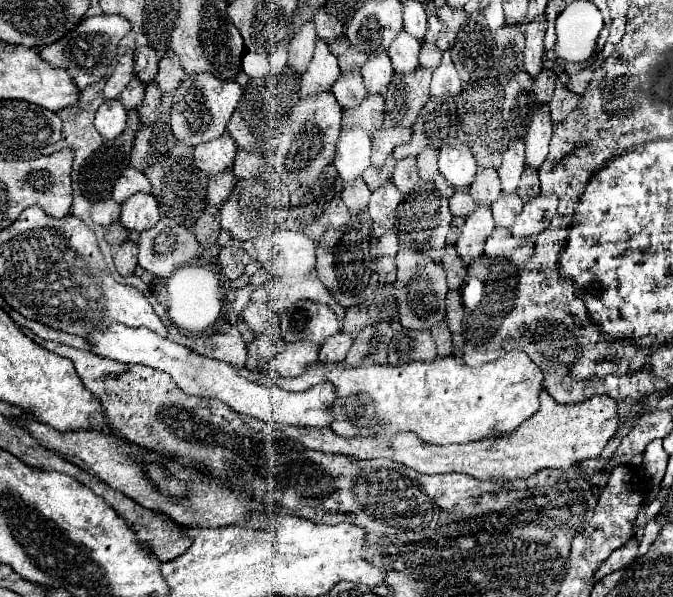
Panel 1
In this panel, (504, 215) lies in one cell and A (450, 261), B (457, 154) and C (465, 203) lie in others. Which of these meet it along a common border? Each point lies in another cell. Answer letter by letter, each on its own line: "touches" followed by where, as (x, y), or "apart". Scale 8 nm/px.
A: apart
B: apart
C: apart

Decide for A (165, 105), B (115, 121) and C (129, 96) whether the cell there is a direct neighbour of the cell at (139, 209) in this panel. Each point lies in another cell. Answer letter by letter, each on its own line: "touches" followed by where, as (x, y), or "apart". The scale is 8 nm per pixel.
A: apart
B: apart
C: apart

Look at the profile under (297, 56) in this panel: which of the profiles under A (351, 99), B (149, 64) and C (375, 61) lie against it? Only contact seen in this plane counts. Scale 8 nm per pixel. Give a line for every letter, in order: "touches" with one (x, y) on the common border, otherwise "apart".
A: apart
B: apart
C: apart

